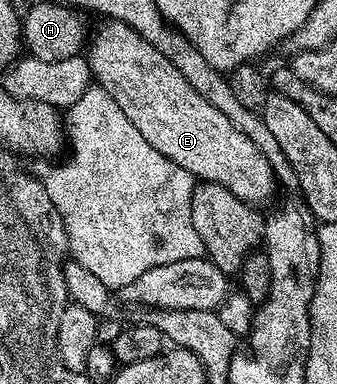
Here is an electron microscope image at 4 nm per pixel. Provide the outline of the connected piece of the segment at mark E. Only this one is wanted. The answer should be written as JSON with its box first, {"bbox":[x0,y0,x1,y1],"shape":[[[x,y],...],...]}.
{"bbox":[88,20,276,204],"shape":[[[106,20],[103,23],[98,35],[95,38],[93,35],[88,42],[90,72],[93,81],[101,86],[104,92],[108,92],[108,96],[112,96],[116,104],[120,104],[120,112],[124,112],[124,116],[132,120],[136,132],[140,132],[140,136],[144,136],[144,140],[148,140],[148,144],[152,144],[152,148],[160,152],[160,156],[187,170],[194,179],[220,184],[228,188],[232,196],[251,204],[268,201],[274,194],[274,188],[276,189],[276,179],[273,168],[269,166],[260,148],[252,144],[248,136],[232,124],[219,109],[204,100],[203,96],[184,80],[184,76],[168,57],[144,40],[139,32],[133,31],[124,22]]]}

